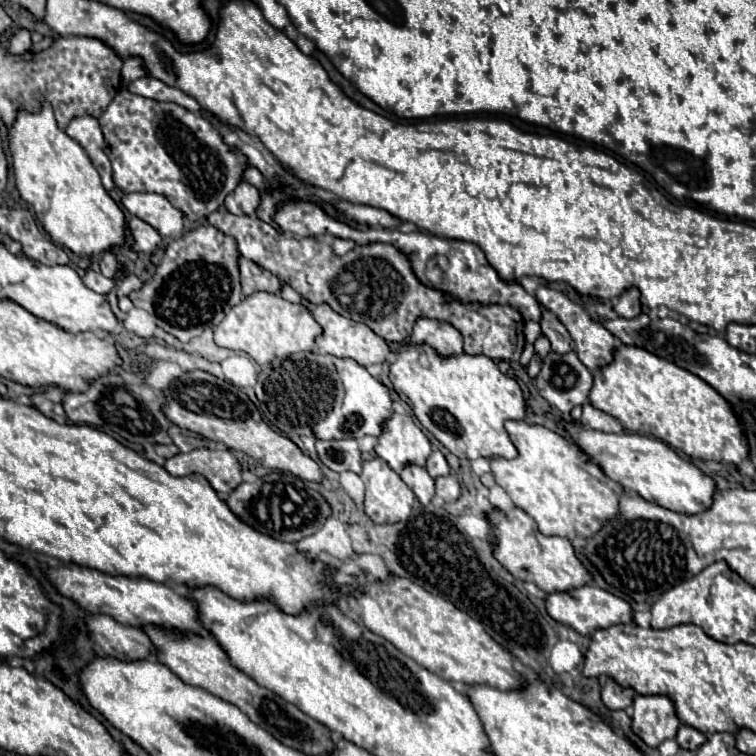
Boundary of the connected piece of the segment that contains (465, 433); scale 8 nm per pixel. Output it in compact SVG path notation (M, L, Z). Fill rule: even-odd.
M406 343L406 345L400 345L400 349L396 351L396 361L390 363L388 377L394 385L394 391L412 407L416 419L456 457L460 457L460 459L476 459L476 457L514 459L518 455L516 447L512 445L512 441L504 429L504 421L506 419L516 419L516 421L524 419L526 403L524 403L524 397L522 397L518 383L514 379L502 375L490 357L466 355L466 353L444 357L444 355L436 353L426 343L420 343L420 345ZM420 351L426 353L428 367L422 367L418 363Z

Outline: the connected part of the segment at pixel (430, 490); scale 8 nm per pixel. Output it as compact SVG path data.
M404 467L400 473L400 479L414 491L414 495L418 497L418 501L422 505L430 503L434 497L434 481L428 475L428 471L424 467Z

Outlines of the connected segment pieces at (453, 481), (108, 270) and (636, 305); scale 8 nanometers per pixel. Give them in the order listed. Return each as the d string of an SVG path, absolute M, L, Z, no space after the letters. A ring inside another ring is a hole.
M446 475L446 477L436 477L436 497L452 503L460 497L460 483L454 475Z
M108 249L102 255L102 259L100 259L100 271L102 271L102 275L106 275L110 279L114 277L114 273L116 273L116 255L114 255L112 249Z
M630 287L626 289L618 299L616 299L616 305L614 305L614 311L620 315L620 317L636 317L640 311L642 311L642 305L640 305L640 291L636 287Z

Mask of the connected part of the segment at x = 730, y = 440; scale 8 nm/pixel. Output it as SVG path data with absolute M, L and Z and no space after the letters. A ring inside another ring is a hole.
M618 347L612 365L594 373L594 387L590 391L590 401L596 409L606 411L608 415L616 417L626 431L652 435L662 439L672 449L686 453L692 459L704 461L726 461L730 465L740 465L748 457L748 443L746 431L742 431L740 419L734 415L730 403L706 381L692 375L690 371L660 359L646 349L640 347Z

